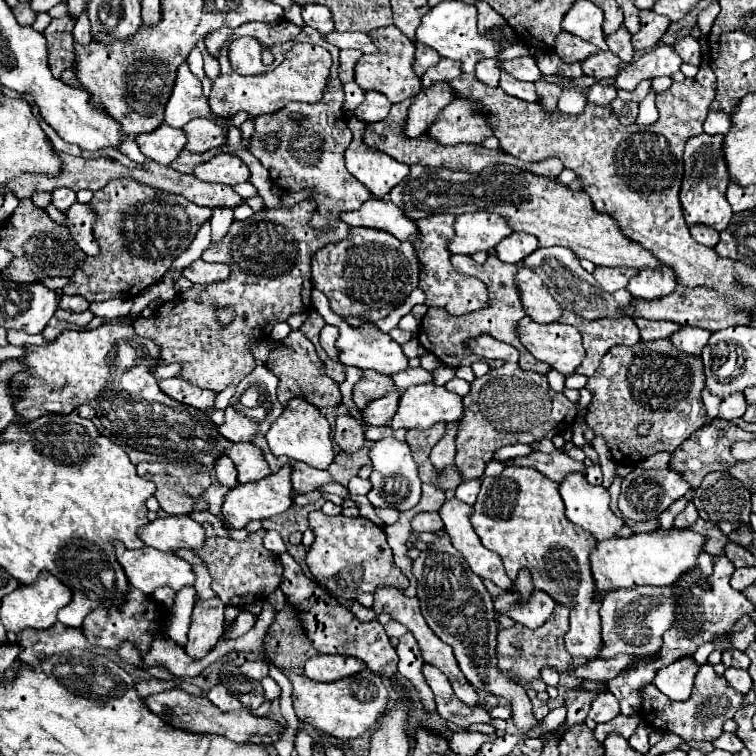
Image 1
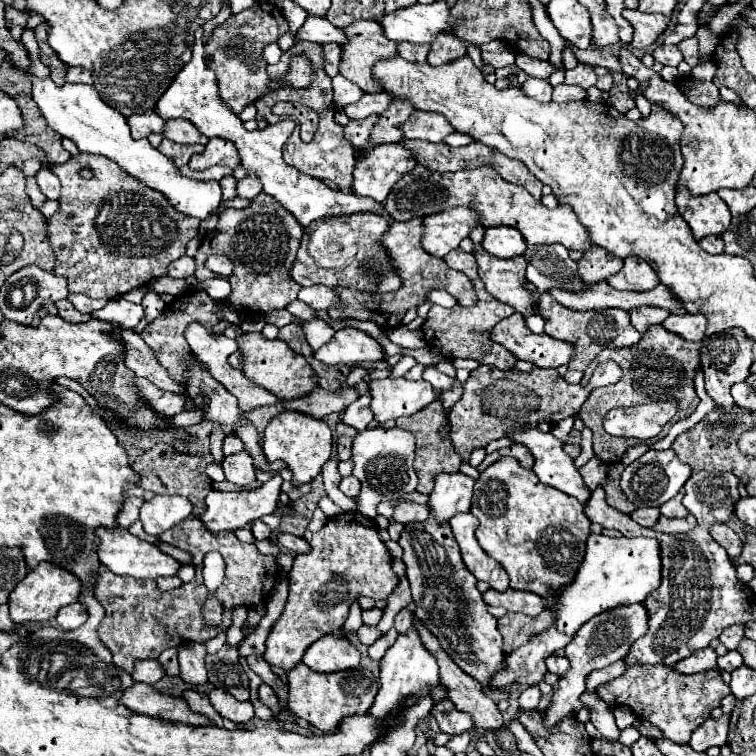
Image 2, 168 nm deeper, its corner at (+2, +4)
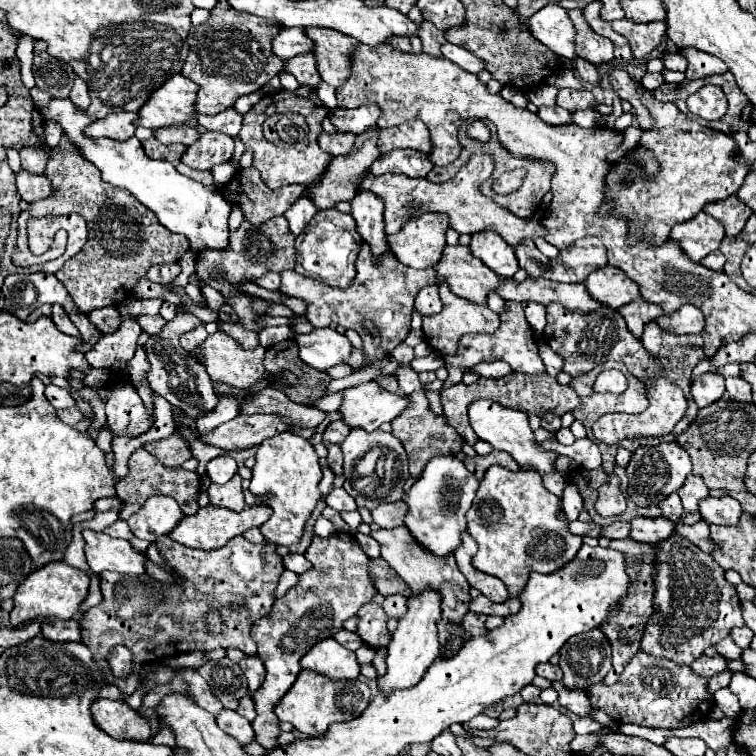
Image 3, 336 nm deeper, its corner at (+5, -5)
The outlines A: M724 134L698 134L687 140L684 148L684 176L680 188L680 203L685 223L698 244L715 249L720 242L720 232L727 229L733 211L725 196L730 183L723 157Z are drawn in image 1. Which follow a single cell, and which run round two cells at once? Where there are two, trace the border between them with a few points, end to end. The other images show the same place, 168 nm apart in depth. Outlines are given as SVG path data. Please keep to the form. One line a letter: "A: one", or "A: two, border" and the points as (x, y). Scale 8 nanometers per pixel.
A: two, border (690, 227), (692, 225), (704, 224), (719, 232)

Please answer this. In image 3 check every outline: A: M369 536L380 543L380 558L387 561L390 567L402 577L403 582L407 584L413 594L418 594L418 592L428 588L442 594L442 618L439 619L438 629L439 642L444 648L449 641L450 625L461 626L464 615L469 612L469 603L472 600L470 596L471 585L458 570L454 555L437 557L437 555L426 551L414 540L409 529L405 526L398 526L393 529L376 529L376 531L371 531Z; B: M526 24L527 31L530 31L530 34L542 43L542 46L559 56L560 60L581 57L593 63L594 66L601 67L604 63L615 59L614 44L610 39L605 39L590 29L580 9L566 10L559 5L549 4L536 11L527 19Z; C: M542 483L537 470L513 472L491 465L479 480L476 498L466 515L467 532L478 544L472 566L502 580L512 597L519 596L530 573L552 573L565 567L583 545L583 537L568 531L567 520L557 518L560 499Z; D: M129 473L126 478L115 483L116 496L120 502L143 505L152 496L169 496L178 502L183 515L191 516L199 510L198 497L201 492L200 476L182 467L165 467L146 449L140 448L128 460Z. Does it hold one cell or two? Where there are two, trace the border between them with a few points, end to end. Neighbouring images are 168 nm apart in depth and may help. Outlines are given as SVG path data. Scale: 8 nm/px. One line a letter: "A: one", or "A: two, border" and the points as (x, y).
A: one
B: two, border (567, 10), (567, 15), (574, 29), (574, 50), (577, 56)
C: one
D: one

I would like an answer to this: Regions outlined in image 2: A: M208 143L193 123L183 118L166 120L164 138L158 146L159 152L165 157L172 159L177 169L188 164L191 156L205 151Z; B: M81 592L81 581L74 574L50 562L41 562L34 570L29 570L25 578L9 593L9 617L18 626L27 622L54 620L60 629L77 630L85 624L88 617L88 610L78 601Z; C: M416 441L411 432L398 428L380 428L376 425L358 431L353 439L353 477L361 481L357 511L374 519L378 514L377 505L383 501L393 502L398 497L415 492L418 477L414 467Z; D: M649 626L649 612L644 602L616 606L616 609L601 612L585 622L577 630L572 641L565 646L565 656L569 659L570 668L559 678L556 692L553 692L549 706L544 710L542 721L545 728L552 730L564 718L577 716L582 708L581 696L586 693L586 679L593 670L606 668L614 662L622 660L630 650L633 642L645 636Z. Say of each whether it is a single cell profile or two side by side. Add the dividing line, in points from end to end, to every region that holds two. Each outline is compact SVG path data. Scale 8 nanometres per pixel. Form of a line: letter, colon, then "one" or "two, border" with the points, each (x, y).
A: two, border (164, 138), (166, 137), (176, 143), (199, 143), (204, 145)
B: two, border (78, 601), (64, 605), (56, 613), (54, 619)
C: one
D: one

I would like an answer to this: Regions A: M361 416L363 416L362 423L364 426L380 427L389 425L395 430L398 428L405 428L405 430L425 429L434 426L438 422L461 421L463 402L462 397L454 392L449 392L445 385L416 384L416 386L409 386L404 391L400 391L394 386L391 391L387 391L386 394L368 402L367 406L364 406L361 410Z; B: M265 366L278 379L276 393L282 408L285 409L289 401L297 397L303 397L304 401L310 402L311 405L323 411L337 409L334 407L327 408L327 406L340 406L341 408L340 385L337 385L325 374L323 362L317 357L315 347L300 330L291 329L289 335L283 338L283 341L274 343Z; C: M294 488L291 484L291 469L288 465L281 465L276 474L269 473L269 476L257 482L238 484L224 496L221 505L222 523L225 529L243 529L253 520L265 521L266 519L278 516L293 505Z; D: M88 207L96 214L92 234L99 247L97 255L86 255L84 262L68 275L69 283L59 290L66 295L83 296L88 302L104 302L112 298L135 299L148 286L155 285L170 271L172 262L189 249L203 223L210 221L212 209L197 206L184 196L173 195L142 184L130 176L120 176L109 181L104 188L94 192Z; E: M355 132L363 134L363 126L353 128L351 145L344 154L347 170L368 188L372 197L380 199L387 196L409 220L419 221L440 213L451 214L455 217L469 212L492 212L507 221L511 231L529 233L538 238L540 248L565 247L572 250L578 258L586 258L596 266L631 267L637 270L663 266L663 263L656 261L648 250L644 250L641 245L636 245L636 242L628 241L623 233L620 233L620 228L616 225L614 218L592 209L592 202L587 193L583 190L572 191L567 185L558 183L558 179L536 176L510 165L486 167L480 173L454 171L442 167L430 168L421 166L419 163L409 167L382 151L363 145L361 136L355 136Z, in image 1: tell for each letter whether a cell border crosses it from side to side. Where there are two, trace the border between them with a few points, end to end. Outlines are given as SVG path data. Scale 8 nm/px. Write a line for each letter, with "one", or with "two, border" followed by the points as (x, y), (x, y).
A: two, border (402, 391), (398, 396), (395, 411), (388, 424)
B: one
C: one
D: one
E: two, border (410, 167), (408, 173), (387, 195)

